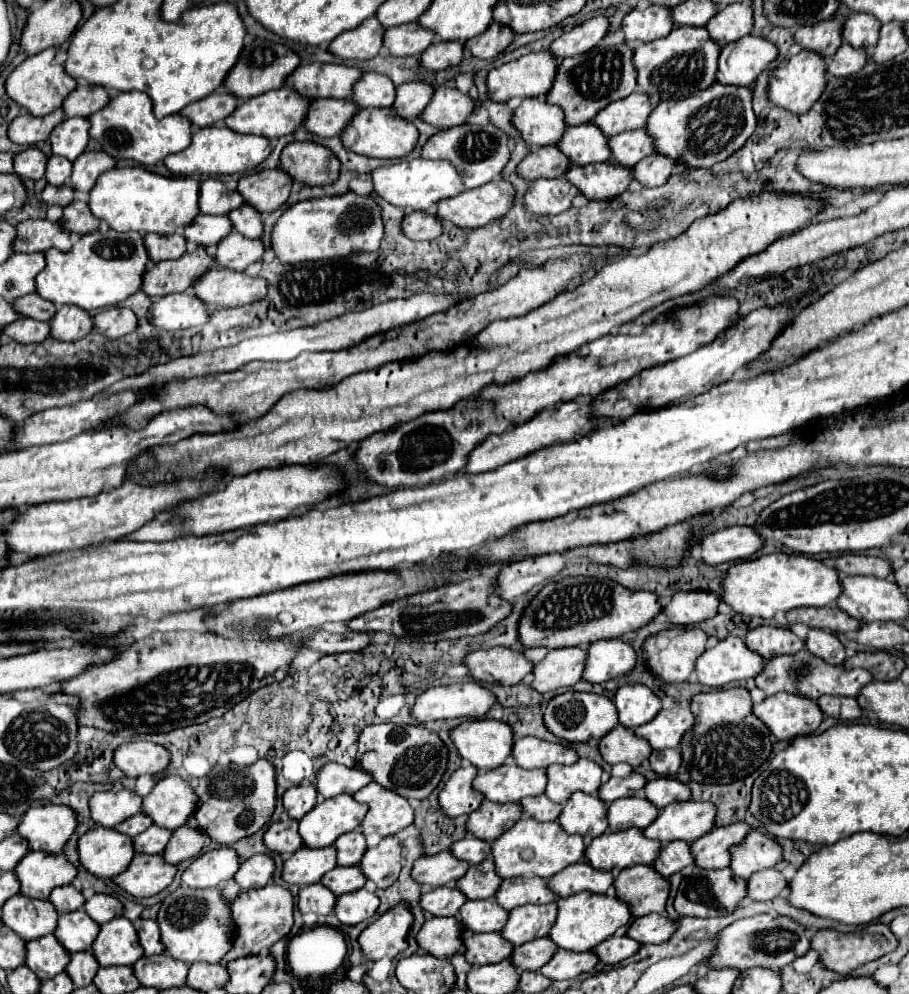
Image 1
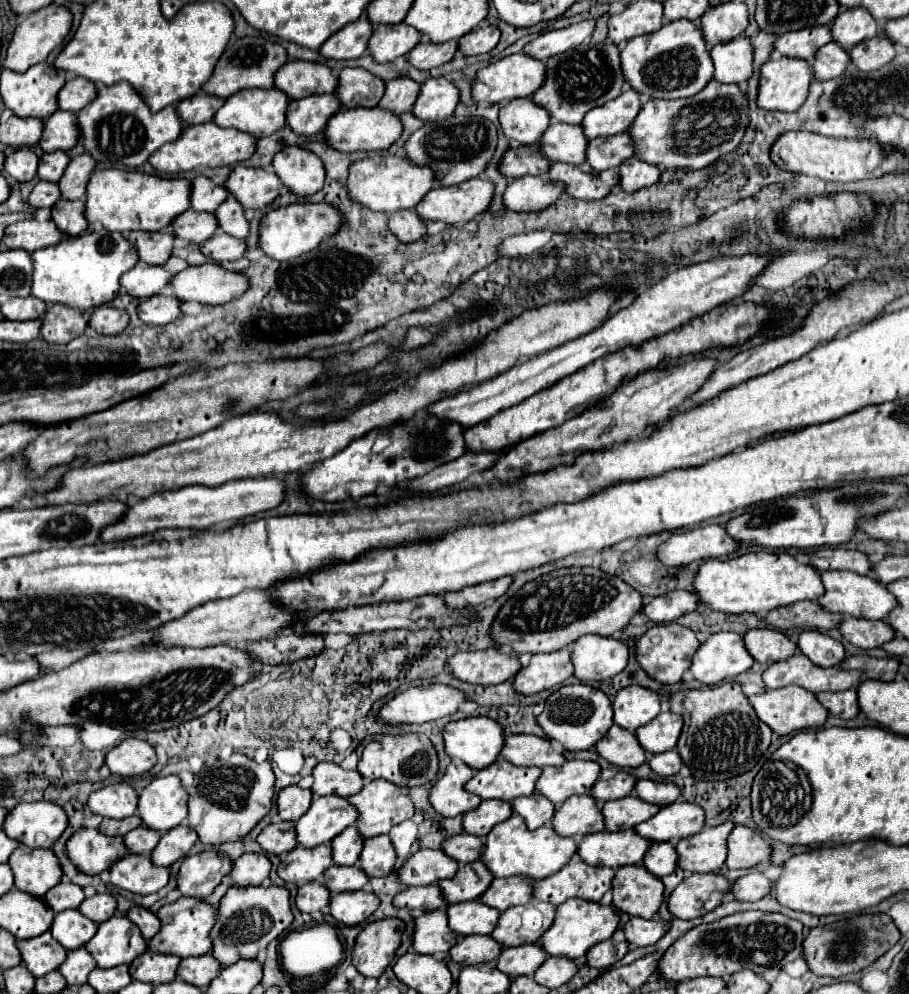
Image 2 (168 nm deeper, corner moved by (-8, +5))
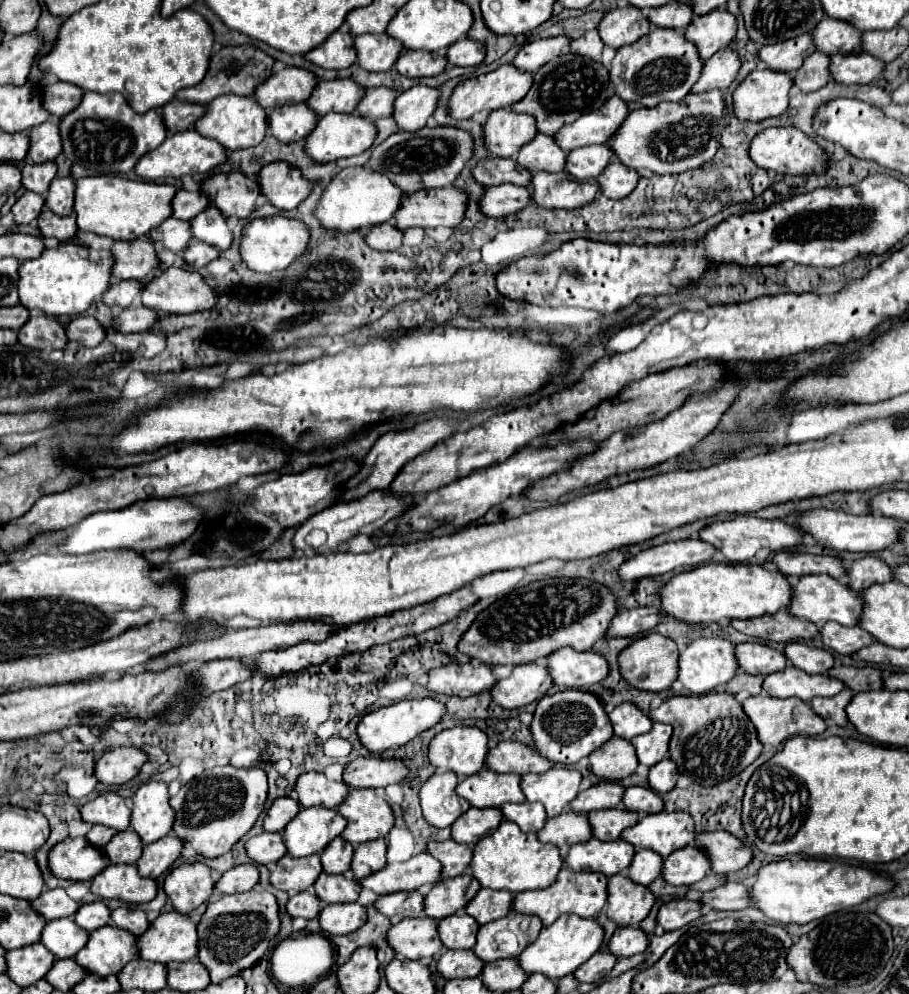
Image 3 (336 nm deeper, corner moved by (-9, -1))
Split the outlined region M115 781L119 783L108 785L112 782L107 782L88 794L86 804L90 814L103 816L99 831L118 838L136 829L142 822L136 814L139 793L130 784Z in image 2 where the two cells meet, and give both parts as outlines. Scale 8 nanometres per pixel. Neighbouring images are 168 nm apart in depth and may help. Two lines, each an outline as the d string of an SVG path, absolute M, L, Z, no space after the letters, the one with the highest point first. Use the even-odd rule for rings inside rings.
M115 780L115 785L108 785L112 782L103 784L102 788L92 791L88 794L86 804L90 814L102 815L103 818L110 819L125 819L132 815L136 815L138 792L133 789L130 784L123 782L122 780Z
M137 814L119 820L103 818L101 825L99 825L99 831L106 836L118 838L129 833L132 829L136 829L136 827L139 827L141 824L141 819L137 816Z

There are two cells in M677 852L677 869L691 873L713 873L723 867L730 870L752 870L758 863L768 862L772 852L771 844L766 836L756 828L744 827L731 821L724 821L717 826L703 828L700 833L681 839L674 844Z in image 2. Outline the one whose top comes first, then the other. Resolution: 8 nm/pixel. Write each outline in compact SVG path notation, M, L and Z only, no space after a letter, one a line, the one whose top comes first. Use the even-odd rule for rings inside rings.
M724 821L717 826L703 828L700 833L681 839L674 844L677 869L691 873L713 873L725 867L727 836L734 823Z
M734 824L727 836L727 857L725 866L730 870L752 870L758 863L768 862L772 852L766 836L756 828Z

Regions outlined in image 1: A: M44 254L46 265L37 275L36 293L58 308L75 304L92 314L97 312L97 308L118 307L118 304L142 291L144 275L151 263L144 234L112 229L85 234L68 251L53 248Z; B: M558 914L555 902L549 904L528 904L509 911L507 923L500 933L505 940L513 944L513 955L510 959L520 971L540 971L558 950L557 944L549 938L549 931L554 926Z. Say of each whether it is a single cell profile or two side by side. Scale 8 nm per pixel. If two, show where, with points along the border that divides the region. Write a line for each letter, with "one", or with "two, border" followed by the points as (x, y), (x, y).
A: one
B: two, border (547, 935), (530, 939), (514, 947)

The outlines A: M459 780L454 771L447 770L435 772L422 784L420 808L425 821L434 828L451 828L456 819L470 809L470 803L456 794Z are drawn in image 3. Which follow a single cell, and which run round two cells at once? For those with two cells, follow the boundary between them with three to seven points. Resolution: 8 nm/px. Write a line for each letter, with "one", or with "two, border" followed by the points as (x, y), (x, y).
A: one

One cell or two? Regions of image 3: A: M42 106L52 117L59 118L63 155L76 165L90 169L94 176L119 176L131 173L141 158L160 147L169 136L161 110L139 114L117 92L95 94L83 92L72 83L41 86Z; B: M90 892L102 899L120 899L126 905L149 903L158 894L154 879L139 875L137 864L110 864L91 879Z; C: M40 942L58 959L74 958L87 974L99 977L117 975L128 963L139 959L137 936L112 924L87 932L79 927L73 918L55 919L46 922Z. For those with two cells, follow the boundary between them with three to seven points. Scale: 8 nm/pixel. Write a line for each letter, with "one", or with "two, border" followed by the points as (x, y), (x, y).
A: two, border (83, 92), (81, 101), (67, 114), (59, 118)
B: one
C: two, border (89, 932), (87, 941), (73, 957)

